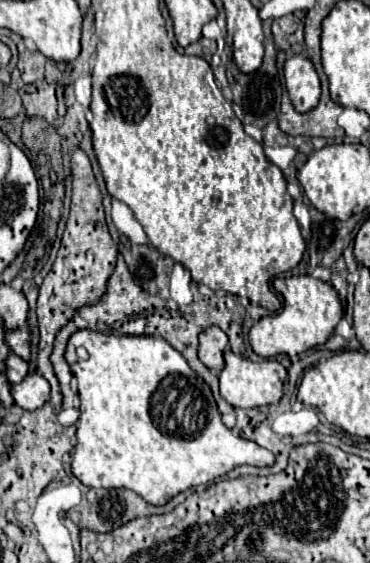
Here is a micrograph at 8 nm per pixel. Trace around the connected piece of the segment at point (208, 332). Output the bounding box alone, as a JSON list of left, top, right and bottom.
[198,327,228,371]

